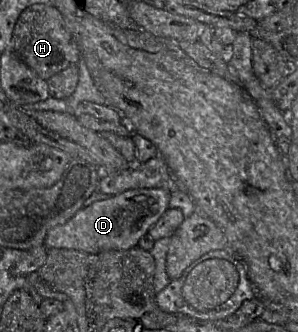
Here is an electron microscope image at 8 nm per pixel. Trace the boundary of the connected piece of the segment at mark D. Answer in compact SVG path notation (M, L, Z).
M137 188L97 201L78 210L67 222L48 231L44 246L98 254L110 250L128 250L139 246L139 240L168 209L171 193L162 188Z

